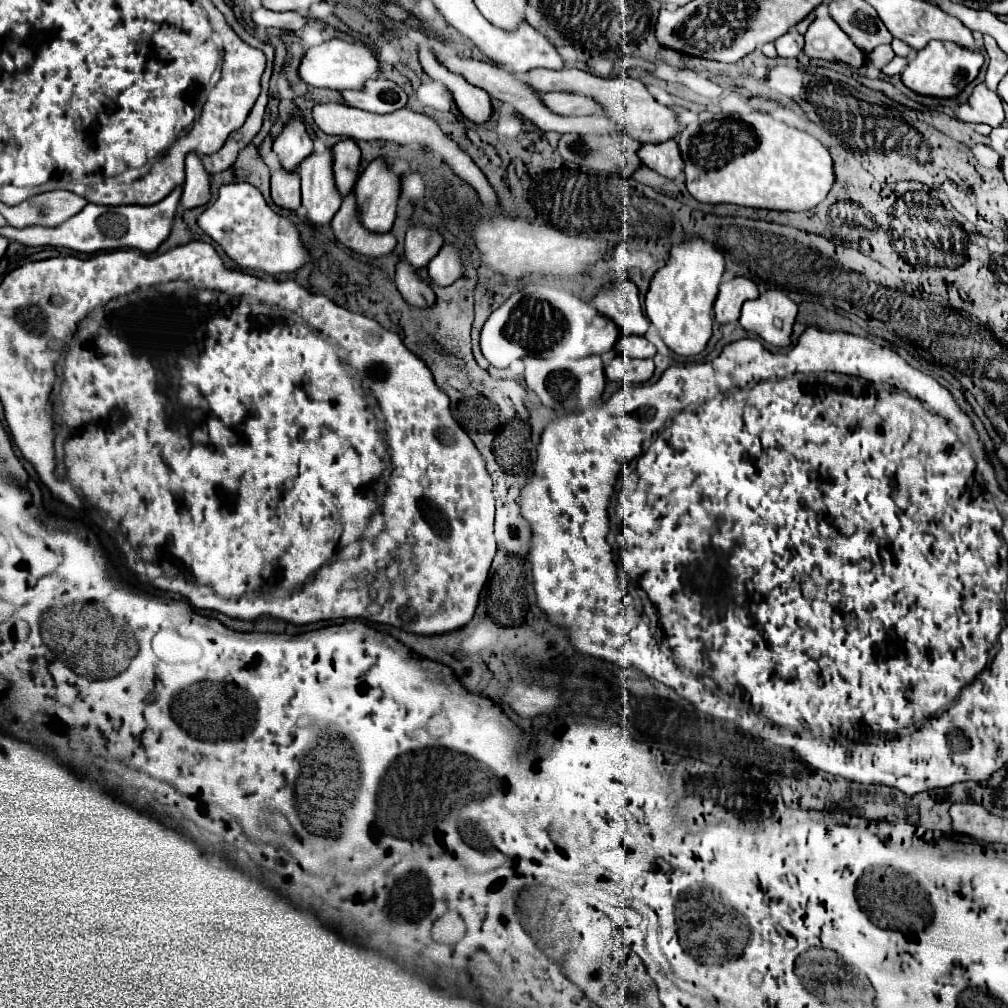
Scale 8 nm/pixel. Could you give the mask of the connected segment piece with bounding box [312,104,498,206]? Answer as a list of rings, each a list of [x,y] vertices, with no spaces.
[[[316,104],[314,110],[314,120],[318,124],[318,128],[326,134],[336,134],[336,136],[346,136],[346,138],[354,138],[354,140],[392,140],[398,144],[420,144],[436,154],[440,154],[450,168],[462,178],[466,180],[480,196],[480,200],[486,206],[498,206],[498,196],[494,192],[494,188],[490,186],[490,182],[486,180],[486,176],[482,174],[482,170],[472,162],[472,158],[452,140],[448,138],[436,120],[432,120],[426,114],[420,112],[412,112],[408,108],[402,108],[394,114],[374,114],[374,112],[366,112],[360,108],[352,108],[352,106],[344,106],[344,104]]]

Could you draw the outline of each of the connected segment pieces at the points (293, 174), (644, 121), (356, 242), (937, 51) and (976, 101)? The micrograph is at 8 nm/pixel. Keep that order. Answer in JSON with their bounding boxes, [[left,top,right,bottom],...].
[[272,168,300,210],[528,70,678,144],[332,192,396,258],[902,40,984,98],[958,84,1004,128]]

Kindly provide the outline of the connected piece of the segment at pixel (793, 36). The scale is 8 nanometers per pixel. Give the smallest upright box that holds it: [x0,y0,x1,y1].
[776,28,804,58]

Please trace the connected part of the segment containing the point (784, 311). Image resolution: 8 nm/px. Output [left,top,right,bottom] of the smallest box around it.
[740,288,796,346]

